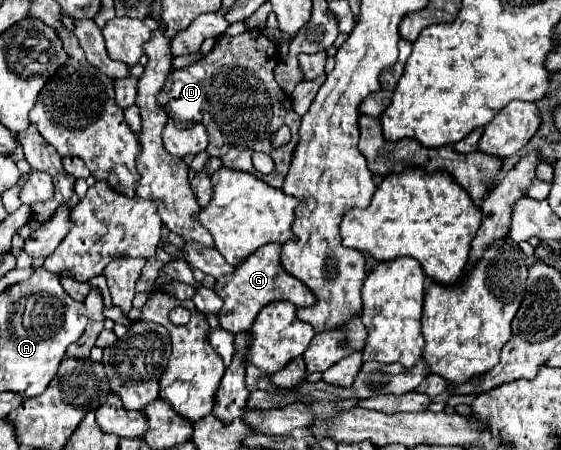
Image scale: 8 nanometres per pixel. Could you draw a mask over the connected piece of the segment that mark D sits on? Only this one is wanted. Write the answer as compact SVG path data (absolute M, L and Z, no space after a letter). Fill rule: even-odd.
M252 30L232 38L220 36L214 48L222 50L212 50L208 56L204 56L192 66L172 70L166 80L166 88L162 88L164 92L162 96L158 96L158 100L162 100L168 114L176 122L202 122L210 136L208 154L222 158L224 166L232 170L250 172L268 182L270 186L282 188L294 146L298 142L300 116L292 110L288 94L274 80L274 68L280 60L278 46L276 42L268 40L264 32ZM284 124L290 126L292 140L276 150L270 146L268 138L278 126ZM254 150L262 150L272 156L276 164L276 170L272 174L264 176L258 170L254 170L250 160Z

